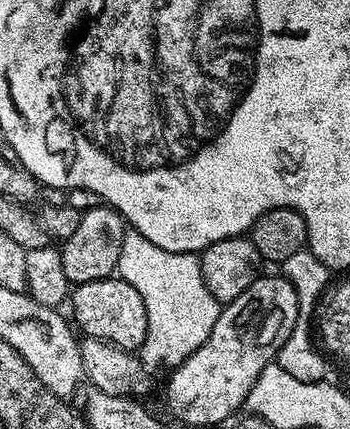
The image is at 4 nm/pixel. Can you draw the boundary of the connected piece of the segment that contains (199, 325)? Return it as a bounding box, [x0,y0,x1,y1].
[116,229,223,368]

